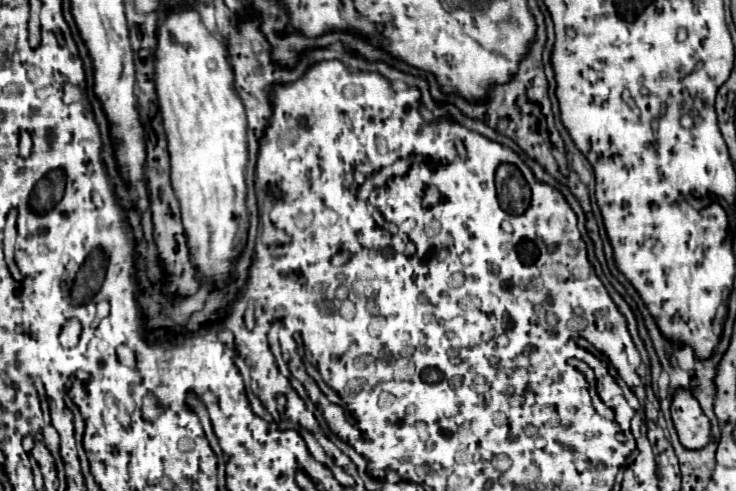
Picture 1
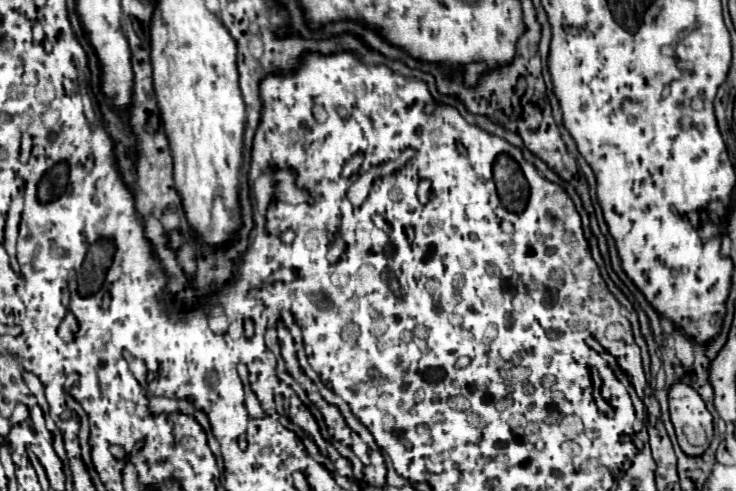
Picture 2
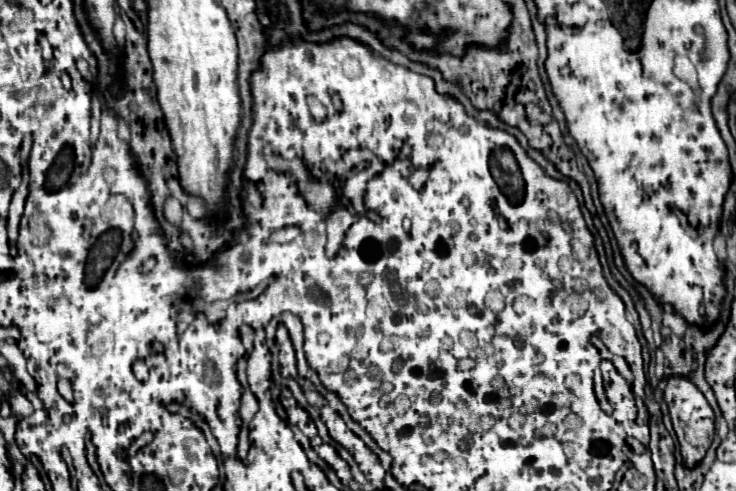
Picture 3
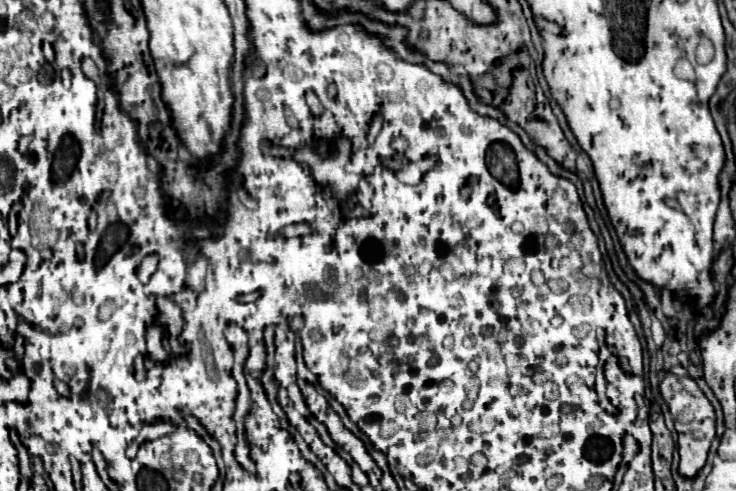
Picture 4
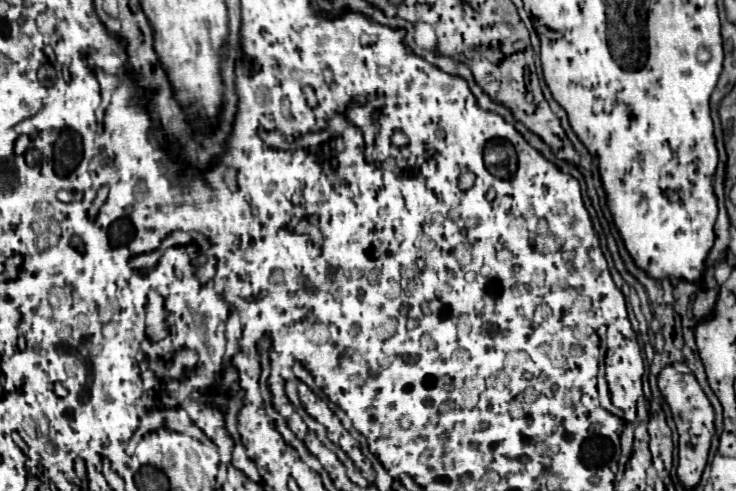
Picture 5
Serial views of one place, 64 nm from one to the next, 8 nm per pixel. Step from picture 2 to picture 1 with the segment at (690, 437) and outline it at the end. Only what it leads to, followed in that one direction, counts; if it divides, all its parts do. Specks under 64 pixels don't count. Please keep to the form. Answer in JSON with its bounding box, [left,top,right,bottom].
[672,390,710,450]

